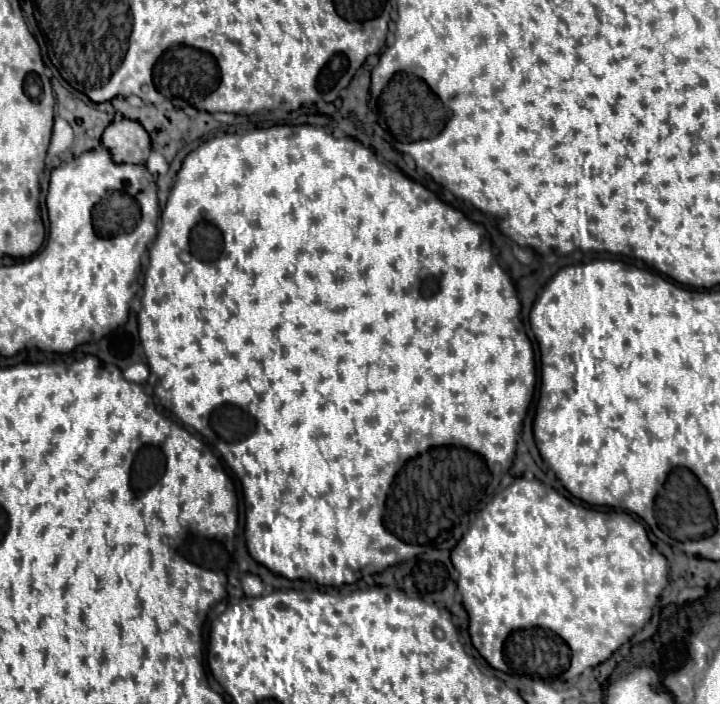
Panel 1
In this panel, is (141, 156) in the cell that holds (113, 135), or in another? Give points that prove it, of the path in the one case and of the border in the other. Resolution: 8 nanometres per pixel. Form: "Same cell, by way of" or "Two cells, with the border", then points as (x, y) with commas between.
Same cell, by way of (128, 145)

